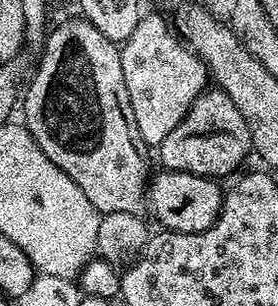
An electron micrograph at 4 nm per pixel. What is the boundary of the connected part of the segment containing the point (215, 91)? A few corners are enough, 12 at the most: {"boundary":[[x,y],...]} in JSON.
{"boundary":[[210,87],[157,145],[163,170],[223,179],[248,123]]}

